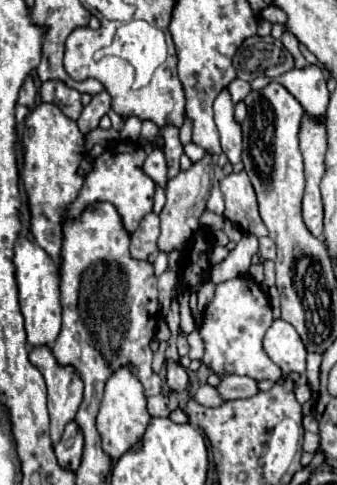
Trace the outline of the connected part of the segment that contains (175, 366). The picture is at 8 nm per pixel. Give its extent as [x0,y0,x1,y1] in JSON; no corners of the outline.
[167,363,189,391]

